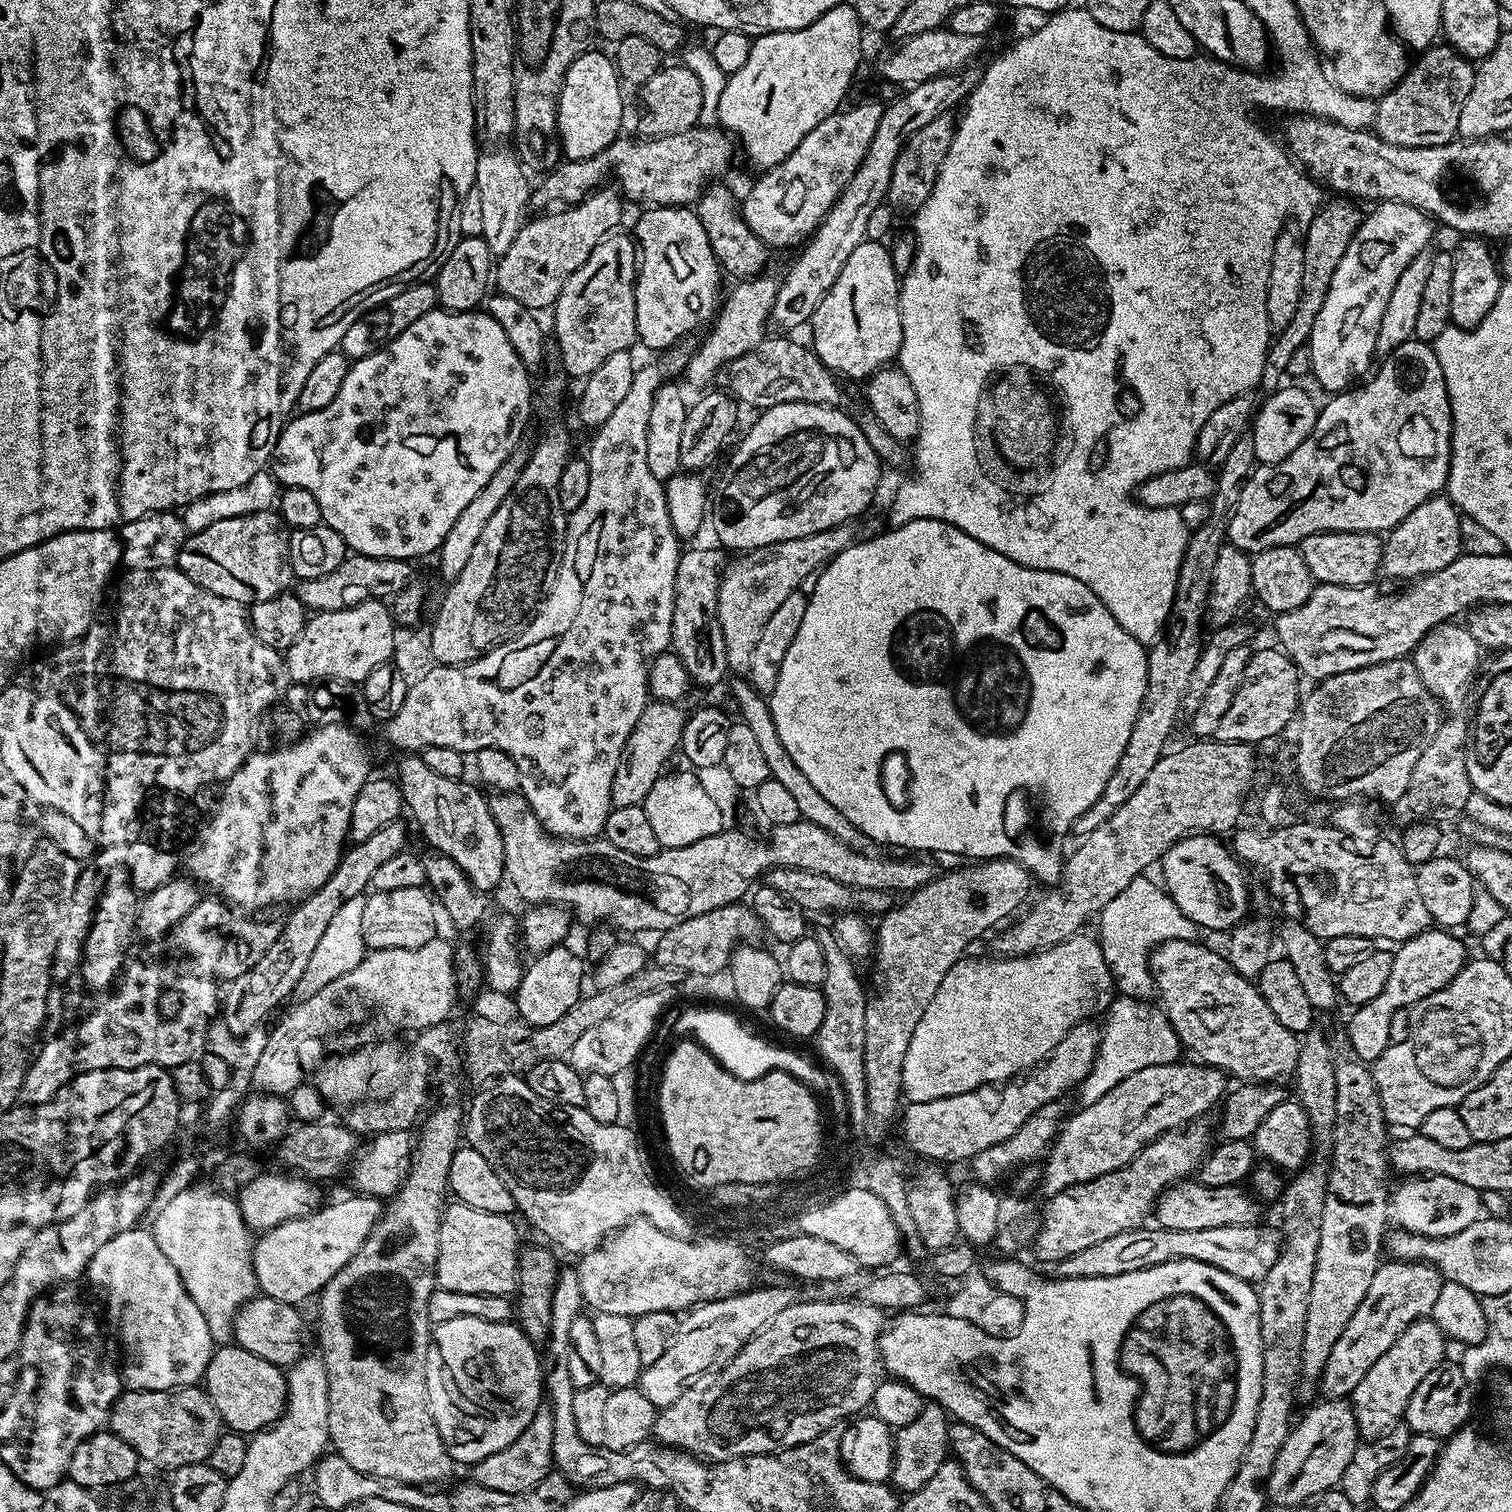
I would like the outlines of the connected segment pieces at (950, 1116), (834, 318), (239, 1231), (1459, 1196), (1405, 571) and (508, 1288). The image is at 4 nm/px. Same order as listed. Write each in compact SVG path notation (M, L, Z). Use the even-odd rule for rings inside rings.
M1088 1023L1075 1024L1049 1056L1019 1078L1009 1078L1001 1084L984 1084L981 1088L966 1094L954 1094L950 1098L909 1103L904 1112L905 1142L918 1155L929 1156L932 1159L929 1161L945 1165L955 1160L970 1162L982 1154L982 1150L990 1150L990 1146L998 1146L998 1142L1006 1142L1006 1138L1017 1132L1041 1106L1057 1101L1060 1092L1067 1088L1075 1089L1090 1074L1102 1050L1099 1026Z
M867 239L857 246L854 254L850 254L850 258L846 258L842 274L838 274L834 286L830 286L826 298L822 298L818 310L810 321L810 329L812 328L810 347L816 357L831 372L835 372L837 377L849 376L852 380L864 382L878 369L891 365L899 357L902 342L901 283L901 277L894 270L892 253L881 241Z
M193 1184L177 1195L173 1201L169 1201L163 1210L153 1215L154 1222L150 1224L150 1231L155 1242L161 1247L162 1254L165 1254L178 1270L190 1298L202 1310L213 1341L228 1342L232 1340L234 1314L245 1302L257 1295L258 1286L252 1268L251 1229L242 1218L239 1203L227 1193L214 1190L200 1184Z
M1417 1176L1403 1181L1400 1189L1393 1191L1390 1196L1390 1212L1399 1227L1417 1232L1423 1236L1453 1236L1458 1230L1466 1230L1470 1222L1481 1219L1482 1196L1475 1188L1466 1186L1466 1182L1454 1182L1454 1178L1445 1176Z
M1444 494L1430 497L1418 506L1418 510L1410 510L1410 514L1406 514L1384 540L1383 575L1392 580L1404 580L1400 582L1411 582L1450 566L1450 562L1462 554L1461 519L1460 509Z
M452 1202L445 1207L438 1230L438 1262L436 1286L446 1290L458 1290L458 1294L498 1294L511 1297L516 1291L516 1262L520 1257L521 1241L516 1241L516 1228L508 1216L490 1214L474 1206Z

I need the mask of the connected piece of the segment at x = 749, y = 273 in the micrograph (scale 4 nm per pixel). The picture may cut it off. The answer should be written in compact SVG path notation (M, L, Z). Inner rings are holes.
M713 182L705 188L704 193L696 199L694 211L702 222L702 230L706 230L706 238L710 238L710 246L716 255L721 269L735 278L751 278L759 276L768 264L770 249L768 245L756 237L754 230L746 226L741 209L738 207L738 196L724 185L724 182Z

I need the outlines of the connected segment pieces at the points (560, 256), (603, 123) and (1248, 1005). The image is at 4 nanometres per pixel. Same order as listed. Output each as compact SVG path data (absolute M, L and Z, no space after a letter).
M601 187L578 205L532 218L536 220L529 219L521 227L518 238L514 238L510 250L495 261L495 291L533 310L551 309L558 294L562 294L562 286L566 286L566 278L594 254L594 246L619 229L616 227L620 224L625 201L615 187L608 187Z
M589 50L574 58L566 78L562 82L560 95L556 97L556 134L560 138L560 150L564 160L594 158L606 146L610 146L621 135L620 123L624 120L624 92L620 76L616 73L613 57L604 52Z
M1195 939L1162 941L1161 944L1155 945L1147 955L1148 972L1152 975L1155 995L1160 995L1160 1000L1164 1003L1163 1015L1172 1023L1172 1028L1176 1031L1176 1036L1180 1039L1181 1045L1187 1051L1189 1048L1196 1055L1193 1057L1199 1058L1203 1063L1211 1065L1212 1068L1220 1069L1221 1072L1229 1077L1237 1076L1237 1081L1240 1082L1276 1082L1279 1081L1279 1076L1291 1077L1295 1073L1298 1054L1300 1053L1300 1042L1297 1033L1286 1030L1286 1026L1282 1026L1282 1022L1278 1022L1278 1018L1274 1018L1274 1013L1271 1012L1270 1006L1266 1006L1266 998L1262 998L1259 987L1249 977L1235 972L1221 953L1219 956L1214 949L1207 948L1204 944L1196 943Z

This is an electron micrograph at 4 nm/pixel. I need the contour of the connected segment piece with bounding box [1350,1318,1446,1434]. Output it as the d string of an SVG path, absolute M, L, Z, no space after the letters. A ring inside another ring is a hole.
M1431 1318L1415 1320L1403 1334L1396 1339L1394 1346L1370 1366L1366 1378L1358 1382L1350 1400L1356 1409L1356 1422L1368 1434L1379 1434L1392 1427L1403 1417L1410 1402L1410 1394L1418 1390L1418 1382L1430 1374L1438 1365L1445 1363L1444 1344L1446 1337L1442 1329Z

